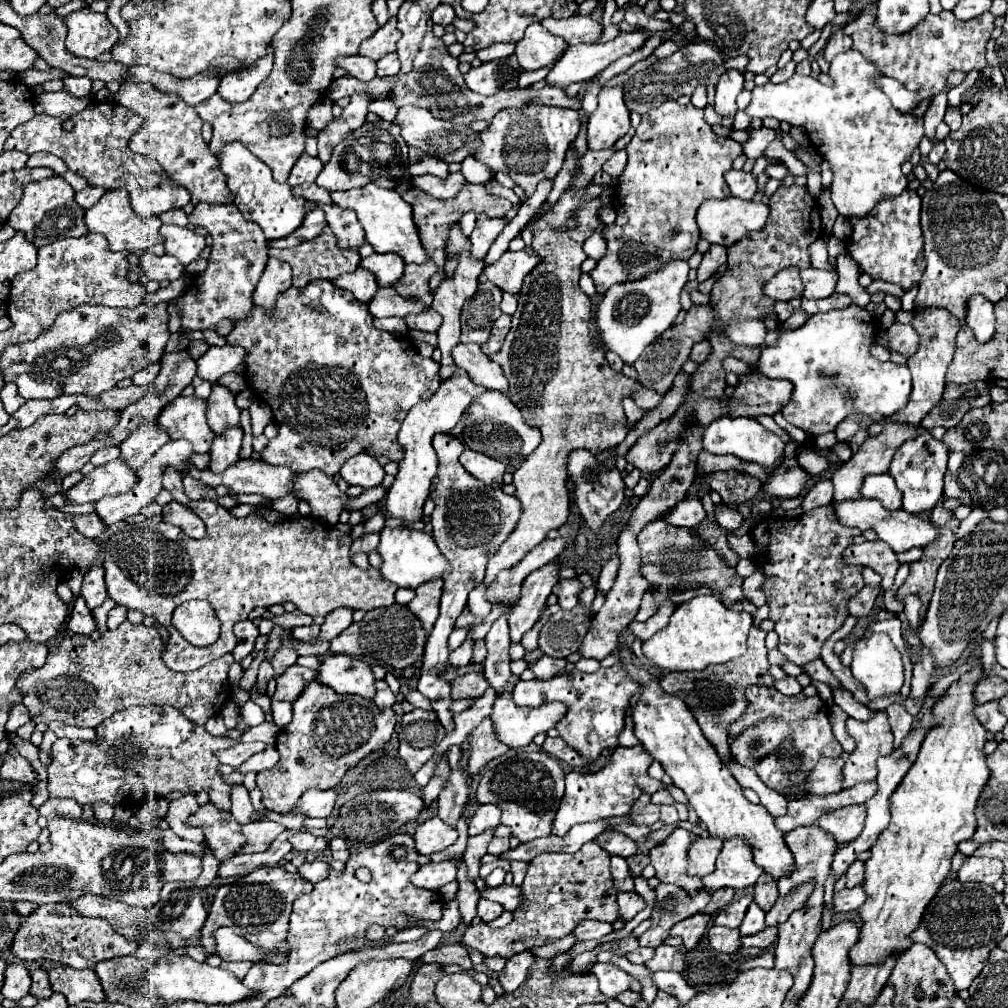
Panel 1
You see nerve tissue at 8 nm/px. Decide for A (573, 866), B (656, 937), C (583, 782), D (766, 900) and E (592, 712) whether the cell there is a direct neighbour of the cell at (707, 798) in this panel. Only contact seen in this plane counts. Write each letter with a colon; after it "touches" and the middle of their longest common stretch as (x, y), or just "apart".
A: apart
B: apart
C: touches (646, 751)
D: touches (770, 876)
E: touches (629, 675)

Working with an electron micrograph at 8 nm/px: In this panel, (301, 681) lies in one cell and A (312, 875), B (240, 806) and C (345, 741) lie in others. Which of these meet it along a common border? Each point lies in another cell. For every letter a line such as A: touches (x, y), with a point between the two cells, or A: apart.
A: apart
B: apart
C: touches (303, 690)

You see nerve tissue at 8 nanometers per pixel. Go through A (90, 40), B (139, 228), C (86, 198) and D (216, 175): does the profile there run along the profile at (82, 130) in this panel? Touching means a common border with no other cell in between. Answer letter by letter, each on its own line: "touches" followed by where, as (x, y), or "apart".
A: apart
B: touches (146, 216)
C: touches (98, 186)
D: touches (148, 155)

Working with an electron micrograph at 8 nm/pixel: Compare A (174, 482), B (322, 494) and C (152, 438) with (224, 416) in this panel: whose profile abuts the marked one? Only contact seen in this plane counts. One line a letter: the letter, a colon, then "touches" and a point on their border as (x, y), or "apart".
A: apart
B: apart
C: apart

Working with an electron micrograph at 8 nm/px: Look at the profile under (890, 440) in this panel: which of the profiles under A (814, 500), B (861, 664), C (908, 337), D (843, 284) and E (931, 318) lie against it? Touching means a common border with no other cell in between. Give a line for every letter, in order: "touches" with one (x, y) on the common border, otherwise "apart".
A: touches (832, 489)
B: apart
C: apart
D: apart
E: touches (895, 423)

